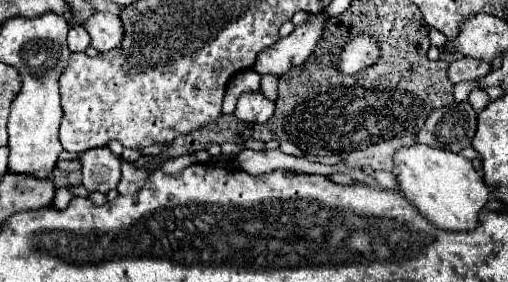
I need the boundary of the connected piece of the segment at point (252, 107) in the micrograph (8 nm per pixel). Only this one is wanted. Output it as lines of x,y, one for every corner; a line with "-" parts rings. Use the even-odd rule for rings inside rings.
261,90
243,92
237,100
235,116
243,122
267,122
275,112
275,100
269,100

